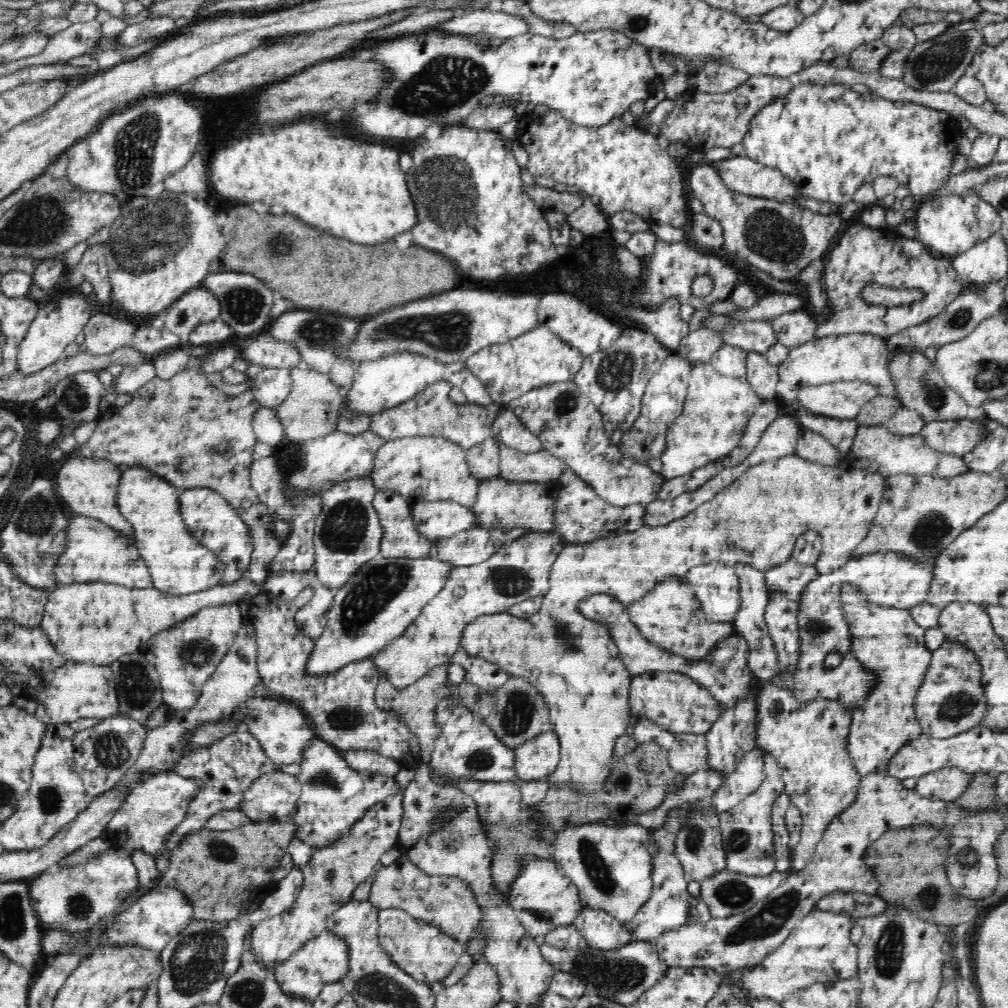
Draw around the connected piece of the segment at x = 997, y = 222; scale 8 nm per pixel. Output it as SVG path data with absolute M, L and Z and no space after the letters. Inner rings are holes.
M976 193L940 196L922 202L915 215L915 238L930 252L939 256L954 257L975 244L989 239L1002 227L1002 217L992 204L980 199Z

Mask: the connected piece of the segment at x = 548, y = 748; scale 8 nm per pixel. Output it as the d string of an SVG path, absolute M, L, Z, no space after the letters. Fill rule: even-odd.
M552 727L513 749L517 783L547 780L560 760L558 735Z

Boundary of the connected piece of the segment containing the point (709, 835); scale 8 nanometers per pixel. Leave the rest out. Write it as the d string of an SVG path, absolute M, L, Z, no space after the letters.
M708 799L692 800L684 805L684 809L690 813L690 818L686 820L686 824L682 824L682 828L678 828L678 834L674 836L674 854L680 859L687 882L696 880L700 883L726 869L719 817Z

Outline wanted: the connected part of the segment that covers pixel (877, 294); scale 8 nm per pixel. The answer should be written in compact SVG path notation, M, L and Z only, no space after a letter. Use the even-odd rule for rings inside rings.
M868 283L861 290L860 295L868 304L892 308L914 304L914 302L922 300L924 291L910 288L897 289L880 283Z

